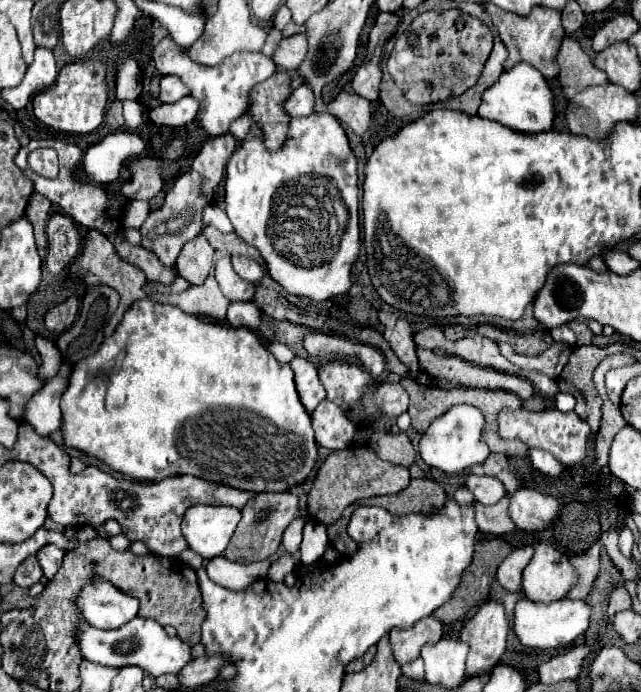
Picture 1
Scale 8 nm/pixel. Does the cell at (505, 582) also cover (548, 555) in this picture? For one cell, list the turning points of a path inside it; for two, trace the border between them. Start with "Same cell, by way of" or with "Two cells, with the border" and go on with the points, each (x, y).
Two cells, with the border (522, 593), (523, 571), (526, 569), (526, 566), (528, 566), (528, 564), (532, 561), (535, 552), (534, 545)

